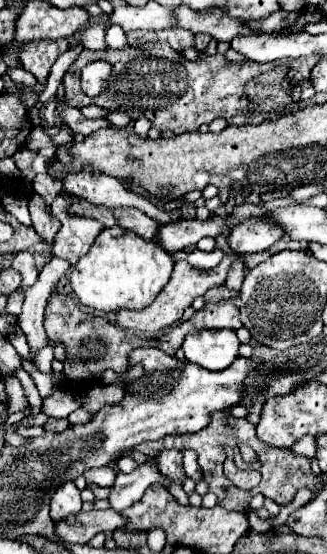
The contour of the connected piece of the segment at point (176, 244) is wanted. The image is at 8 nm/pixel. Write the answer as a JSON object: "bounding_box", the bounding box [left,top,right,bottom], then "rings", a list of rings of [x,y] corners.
{"bounding_box":[155,216,225,254],"rings":[[[213,216],[211,222],[197,222],[197,220],[179,220],[171,224],[163,224],[163,230],[159,230],[159,238],[155,238],[155,244],[163,246],[169,254],[185,250],[187,246],[197,244],[203,236],[219,236],[225,230],[225,224]]]}

